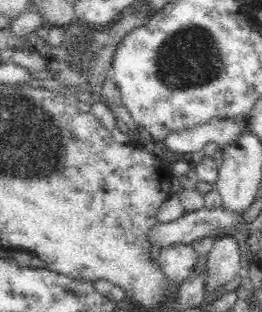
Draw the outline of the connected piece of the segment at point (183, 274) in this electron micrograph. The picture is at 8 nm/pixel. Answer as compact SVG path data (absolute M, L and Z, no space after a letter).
M191 245L170 246L161 250L157 265L168 281L176 286L195 271L199 256Z

